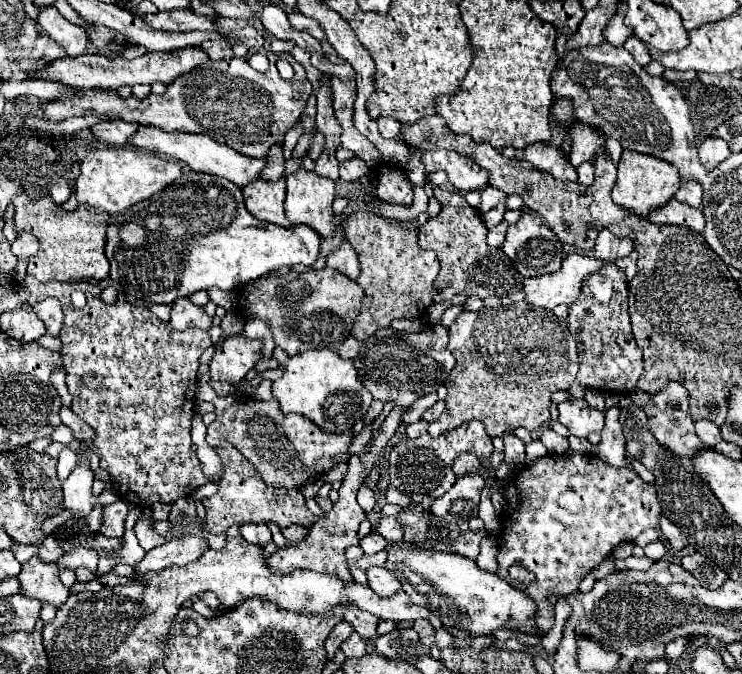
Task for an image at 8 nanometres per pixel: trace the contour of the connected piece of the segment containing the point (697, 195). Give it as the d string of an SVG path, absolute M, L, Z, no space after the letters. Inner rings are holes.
M681 181L681 187L675 193L675 199L681 203L689 203L693 207L701 207L701 185L699 181Z

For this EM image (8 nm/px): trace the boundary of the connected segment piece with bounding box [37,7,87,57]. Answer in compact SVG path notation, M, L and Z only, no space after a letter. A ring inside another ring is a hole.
M43 7L39 11L37 21L65 49L69 57L79 57L85 53L85 45L87 45L85 29L69 23L55 7Z

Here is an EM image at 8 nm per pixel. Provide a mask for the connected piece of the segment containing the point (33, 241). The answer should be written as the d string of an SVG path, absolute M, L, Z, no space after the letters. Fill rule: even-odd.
M31 229L19 231L17 239L13 241L13 253L15 253L17 257L31 257L31 255L37 253L37 249L39 249L39 241L37 241L37 237L33 235L33 231L31 231Z

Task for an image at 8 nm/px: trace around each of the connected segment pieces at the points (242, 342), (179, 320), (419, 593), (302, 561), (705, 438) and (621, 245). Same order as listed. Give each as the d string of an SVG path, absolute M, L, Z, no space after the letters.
M233 335L223 341L211 363L209 363L209 375L213 381L227 381L227 383L239 383L247 371L251 371L261 357L261 341L245 339L243 335Z
M179 299L171 309L171 327L175 331L185 331L189 327L199 327L209 331L211 317L201 307L193 305L189 299Z
M389 549L389 559L385 567L399 579L403 585L403 591L409 595L409 599L421 607L427 607L431 613L437 613L443 621L445 629L461 629L469 635L491 635L497 629L509 629L519 631L525 635L537 635L543 637L543 631L535 623L537 605L535 601L521 593L519 589L511 587L507 581L503 581L499 575L483 571L477 567L477 563L463 555L443 553L443 551L407 551L407 549Z
M389 413L387 415L387 419L385 419L385 423L381 427L381 433L375 437L375 441L371 445L371 451L363 453L363 455L355 455L355 457L349 459L349 471L347 471L347 475L343 479L343 485L339 489L339 501L333 505L333 509L317 519L317 523L311 527L309 535L303 541L289 543L287 547L283 547L277 553L273 553L267 559L267 567L280 574L289 574L293 569L309 569L309 571L316 571L317 573L321 571L321 573L327 573L327 575L343 577L347 583L353 581L353 577L351 577L351 573L347 569L347 563L345 563L345 549L349 545L353 545L353 543L359 543L357 529L359 529L359 523L365 519L365 511L359 507L355 495L357 495L357 489L363 483L361 475L367 475L373 469L373 465L375 465L375 461L379 457L379 451L397 433L401 417L403 417L403 413Z
M697 421L695 423L695 431L699 435L699 439L703 443L707 443L709 447L715 447L719 441L721 441L721 433L719 433L719 427L711 421Z
M603 229L595 241L593 257L599 261L615 261L619 257L627 257L633 251L631 241L621 241L609 233L609 229Z

